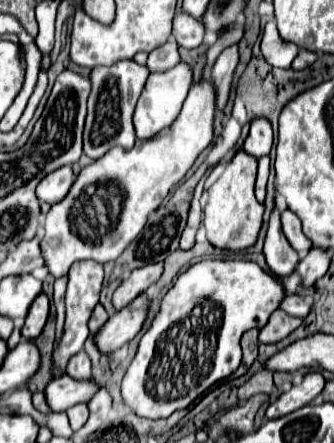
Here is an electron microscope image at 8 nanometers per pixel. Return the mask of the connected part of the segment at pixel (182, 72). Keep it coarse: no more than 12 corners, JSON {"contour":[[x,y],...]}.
{"contour":[[184,61],[150,73],[136,103],[138,139],[174,123],[192,85]]}

